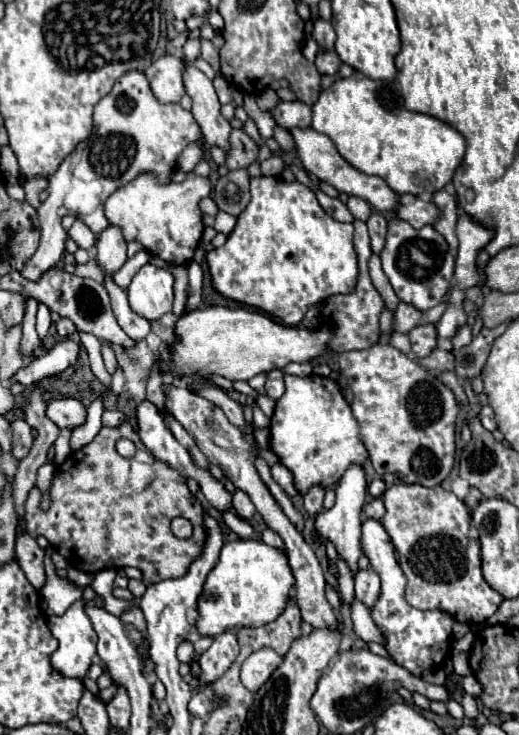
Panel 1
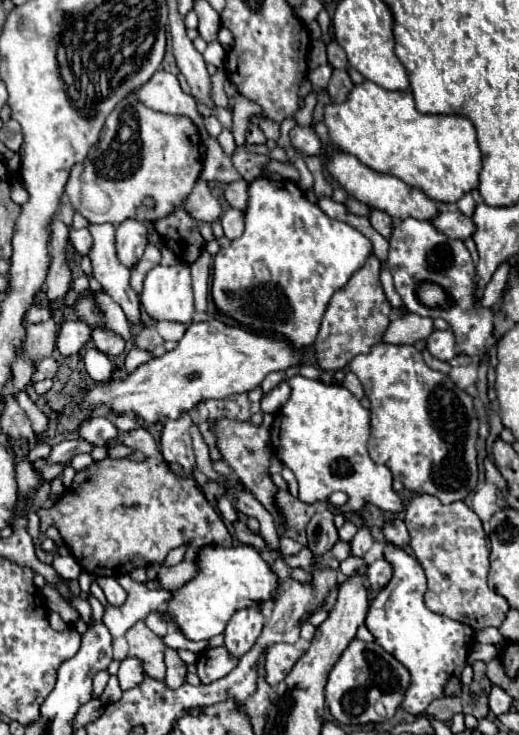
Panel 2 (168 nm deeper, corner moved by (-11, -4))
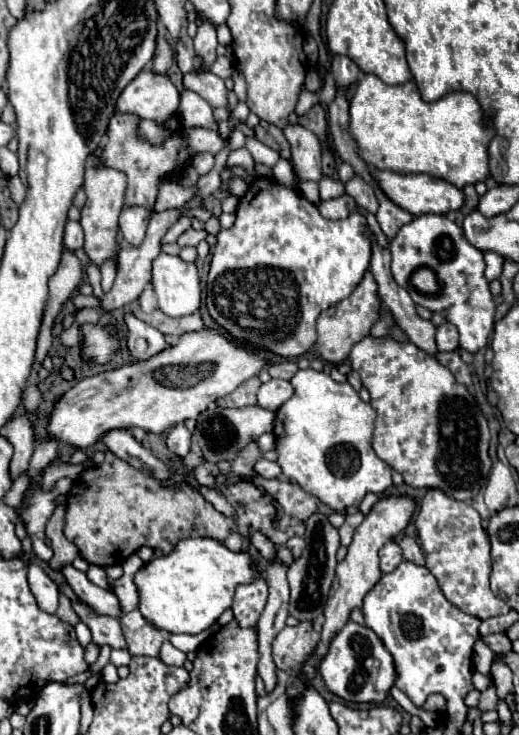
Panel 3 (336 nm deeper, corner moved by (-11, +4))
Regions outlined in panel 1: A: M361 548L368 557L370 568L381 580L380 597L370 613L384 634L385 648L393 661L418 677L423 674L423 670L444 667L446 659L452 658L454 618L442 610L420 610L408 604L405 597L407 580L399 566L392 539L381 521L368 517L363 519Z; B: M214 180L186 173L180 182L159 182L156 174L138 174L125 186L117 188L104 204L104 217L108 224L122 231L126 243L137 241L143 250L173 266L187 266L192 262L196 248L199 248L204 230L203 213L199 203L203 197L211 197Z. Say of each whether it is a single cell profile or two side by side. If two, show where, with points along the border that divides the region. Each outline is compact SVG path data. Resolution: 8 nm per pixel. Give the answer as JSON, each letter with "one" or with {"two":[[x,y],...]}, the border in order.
{"A":"one","B":"one"}

